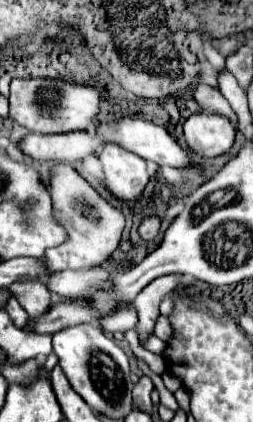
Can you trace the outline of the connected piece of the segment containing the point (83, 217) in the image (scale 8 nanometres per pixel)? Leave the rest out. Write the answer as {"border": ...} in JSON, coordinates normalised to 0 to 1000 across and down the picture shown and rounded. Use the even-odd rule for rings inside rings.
{"border":[[[217,391],[209,419],[194,424],[194,453],[209,472],[209,505],[241,533],[273,547],[273,566],[209,590],[186,590],[178,618],[202,642],[233,637],[328,637],[360,628],[415,623],[478,576],[478,547],[494,538],[494,514],[478,500],[439,491],[399,462],[328,429],[281,391]]]}

